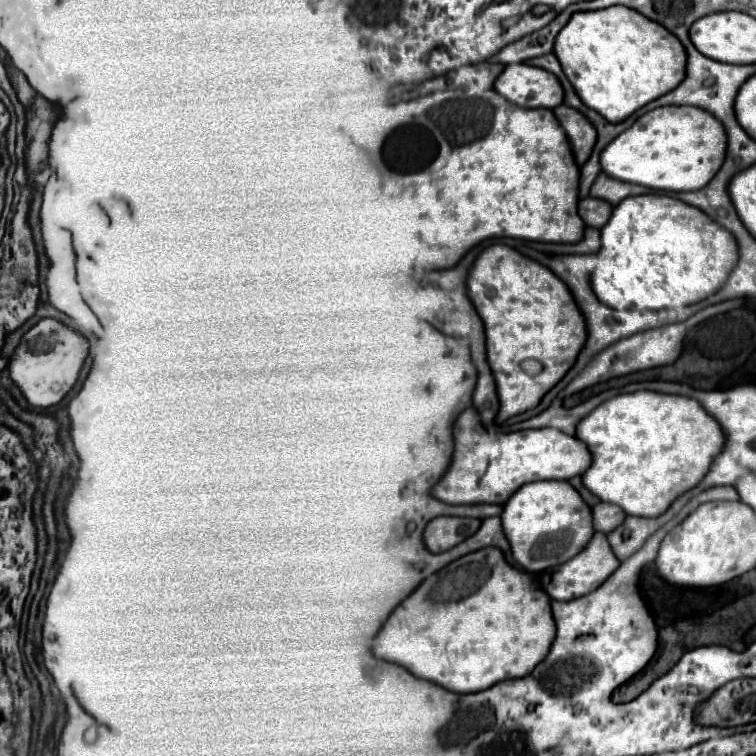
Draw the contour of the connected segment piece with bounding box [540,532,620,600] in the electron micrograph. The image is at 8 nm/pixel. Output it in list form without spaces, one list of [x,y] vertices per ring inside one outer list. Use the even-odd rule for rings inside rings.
[[[596,532],[580,554],[576,554],[574,558],[570,558],[568,562],[564,562],[564,564],[560,564],[552,570],[546,570],[540,576],[540,582],[542,582],[544,592],[550,598],[554,598],[554,600],[574,600],[574,598],[580,598],[582,594],[590,594],[592,590],[596,590],[618,566],[620,566],[620,562],[612,554],[608,540],[606,540],[606,534]]]

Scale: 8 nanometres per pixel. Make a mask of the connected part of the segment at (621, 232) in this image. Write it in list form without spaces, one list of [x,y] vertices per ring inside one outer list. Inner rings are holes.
[[[662,194],[624,198],[600,230],[600,242],[590,286],[596,298],[614,310],[666,310],[696,304],[726,282],[738,260],[736,240],[728,230],[702,210]]]

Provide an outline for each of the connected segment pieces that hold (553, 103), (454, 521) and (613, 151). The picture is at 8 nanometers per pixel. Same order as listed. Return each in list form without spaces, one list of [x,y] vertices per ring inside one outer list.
[[[508,64],[496,78],[494,90],[522,108],[556,108],[564,98],[554,74],[528,64]]]
[[[440,516],[426,524],[422,538],[424,538],[426,548],[436,554],[460,544],[464,538],[472,536],[478,528],[480,528],[480,520],[476,518]]]
[[[664,106],[654,108],[640,116],[628,130],[618,134],[600,154],[600,166],[602,172],[610,178],[640,184],[652,190],[664,190],[664,192],[690,192],[704,188],[712,174],[720,168],[720,162],[724,162],[724,150],[726,150],[726,134],[724,126],[712,118],[706,110],[694,108],[694,106]]]

